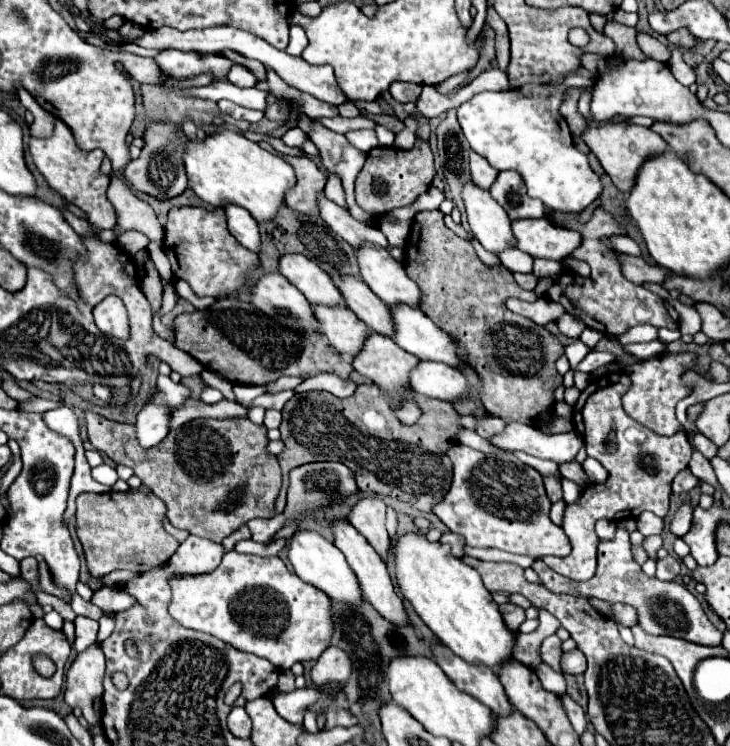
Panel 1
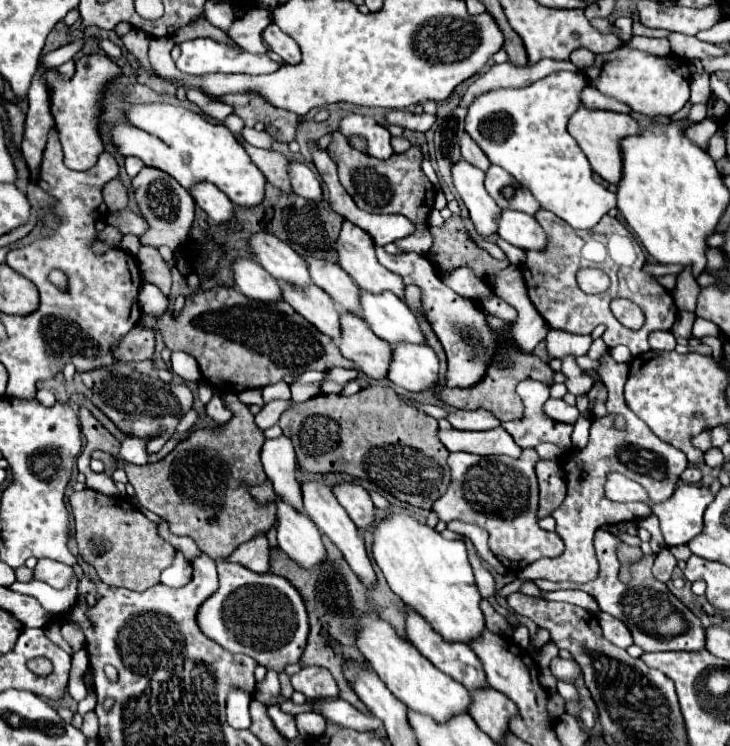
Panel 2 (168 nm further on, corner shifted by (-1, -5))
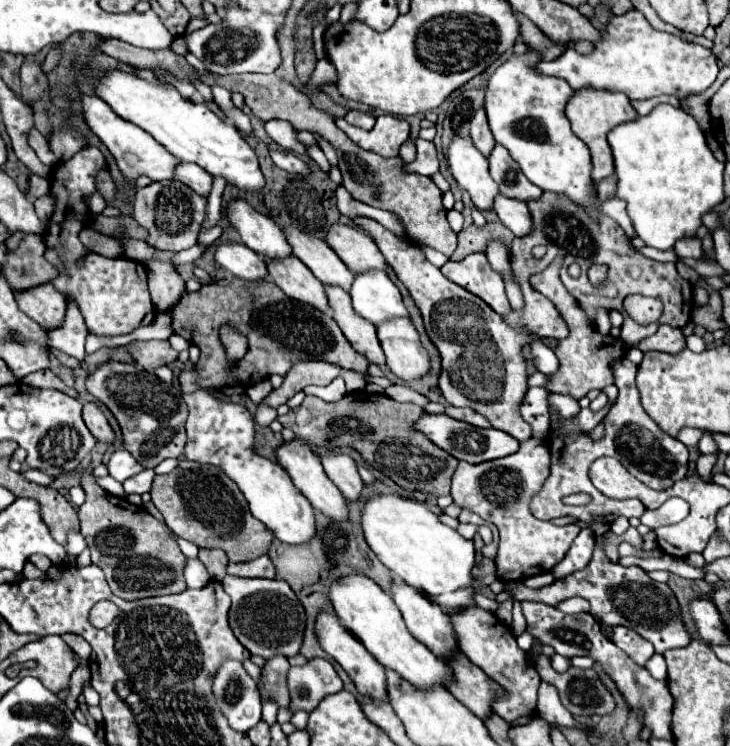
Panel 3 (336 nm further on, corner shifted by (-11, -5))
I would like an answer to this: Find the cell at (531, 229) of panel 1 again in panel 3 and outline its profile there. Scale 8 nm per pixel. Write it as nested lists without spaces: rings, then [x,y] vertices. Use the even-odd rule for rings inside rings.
[[[498,194],[494,198],[494,212],[502,220],[502,224],[512,230],[514,236],[524,236],[532,230],[530,212],[526,204],[516,198],[506,198],[504,194]]]

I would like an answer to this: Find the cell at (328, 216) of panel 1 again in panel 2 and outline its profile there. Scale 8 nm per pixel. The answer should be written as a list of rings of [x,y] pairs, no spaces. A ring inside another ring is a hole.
[[[290,162],[290,178],[292,178],[294,192],[298,196],[308,198],[312,202],[320,202],[322,200],[322,184],[318,182],[314,172],[306,164]]]

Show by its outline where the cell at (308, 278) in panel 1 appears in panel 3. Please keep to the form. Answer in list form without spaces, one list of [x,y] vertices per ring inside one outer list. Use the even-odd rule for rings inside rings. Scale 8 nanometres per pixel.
[[[244,200],[228,202],[226,214],[228,222],[238,230],[244,244],[254,252],[266,258],[286,258],[292,254],[290,244],[282,230],[278,228],[278,224],[266,214],[252,210],[248,202]]]

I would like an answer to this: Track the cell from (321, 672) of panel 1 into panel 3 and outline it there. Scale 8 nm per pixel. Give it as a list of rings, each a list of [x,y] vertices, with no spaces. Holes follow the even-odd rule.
[[[324,658],[308,660],[304,666],[292,666],[288,672],[288,692],[292,702],[288,710],[312,712],[328,694],[340,692],[342,680],[334,666]]]

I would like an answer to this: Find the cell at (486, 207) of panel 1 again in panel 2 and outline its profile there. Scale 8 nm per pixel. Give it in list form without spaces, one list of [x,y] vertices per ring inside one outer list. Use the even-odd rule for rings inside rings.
[[[462,160],[452,166],[452,176],[456,190],[470,212],[476,234],[480,234],[482,238],[490,238],[492,234],[496,234],[498,214],[502,210],[484,188],[484,172]]]

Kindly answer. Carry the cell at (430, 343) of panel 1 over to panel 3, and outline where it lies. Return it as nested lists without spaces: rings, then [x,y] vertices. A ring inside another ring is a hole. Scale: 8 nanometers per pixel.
[[[370,270],[356,274],[350,288],[352,308],[372,324],[378,324],[386,318],[408,316],[400,290],[386,276],[384,270]]]

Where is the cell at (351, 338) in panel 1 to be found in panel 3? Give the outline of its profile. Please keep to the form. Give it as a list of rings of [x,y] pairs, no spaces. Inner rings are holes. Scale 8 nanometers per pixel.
[[[288,256],[284,260],[264,260],[264,262],[268,266],[270,280],[278,284],[286,296],[310,304],[322,312],[328,312],[324,286],[296,256]]]

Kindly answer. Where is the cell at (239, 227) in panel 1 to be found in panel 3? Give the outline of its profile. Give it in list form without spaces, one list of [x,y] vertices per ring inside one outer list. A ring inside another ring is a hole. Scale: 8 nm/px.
[[[178,162],[174,180],[184,182],[186,186],[190,186],[194,192],[198,192],[202,196],[208,196],[210,188],[212,188],[212,176],[204,174],[204,170],[200,170],[200,166],[196,166],[196,164]]]

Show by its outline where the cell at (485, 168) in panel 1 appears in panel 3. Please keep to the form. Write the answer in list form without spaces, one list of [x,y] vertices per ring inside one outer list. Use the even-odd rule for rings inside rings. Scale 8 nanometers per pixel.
[[[480,108],[474,118],[470,120],[470,136],[474,140],[474,146],[484,154],[488,156],[490,150],[492,150],[492,144],[496,142],[490,128],[488,128],[488,120],[486,120],[486,114],[484,114],[484,108]]]

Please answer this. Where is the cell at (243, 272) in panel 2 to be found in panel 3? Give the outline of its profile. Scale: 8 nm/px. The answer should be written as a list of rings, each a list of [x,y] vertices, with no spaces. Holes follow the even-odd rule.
[[[222,242],[214,252],[216,262],[242,280],[264,280],[268,270],[264,260],[242,242]]]

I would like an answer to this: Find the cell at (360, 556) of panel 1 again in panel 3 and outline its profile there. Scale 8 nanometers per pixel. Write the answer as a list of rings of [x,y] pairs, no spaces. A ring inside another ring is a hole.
[[[290,440],[290,442],[282,442],[276,448],[276,462],[288,472],[288,476],[292,478],[294,486],[310,500],[310,504],[314,506],[314,510],[320,510],[322,514],[326,514],[328,518],[332,518],[334,522],[342,522],[344,518],[348,518],[348,506],[346,506],[346,498],[340,494],[340,490],[334,486],[334,482],[326,476],[326,472],[322,470],[322,464],[318,460],[318,456],[310,450],[308,444],[300,442],[300,440]]]

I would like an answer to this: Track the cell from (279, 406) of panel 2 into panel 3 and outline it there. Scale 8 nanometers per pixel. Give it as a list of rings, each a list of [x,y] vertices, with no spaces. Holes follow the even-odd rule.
[[[260,404],[256,410],[256,422],[260,426],[270,426],[272,420],[276,420],[276,408],[272,408],[268,404]]]

